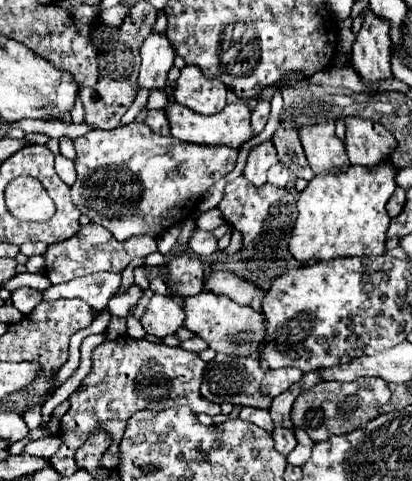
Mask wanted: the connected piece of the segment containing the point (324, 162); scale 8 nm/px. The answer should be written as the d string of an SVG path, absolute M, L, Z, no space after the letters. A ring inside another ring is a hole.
M325 122L325 126L301 126L299 138L315 174L323 174L327 170L341 172L349 166L345 146L335 136L335 122Z

